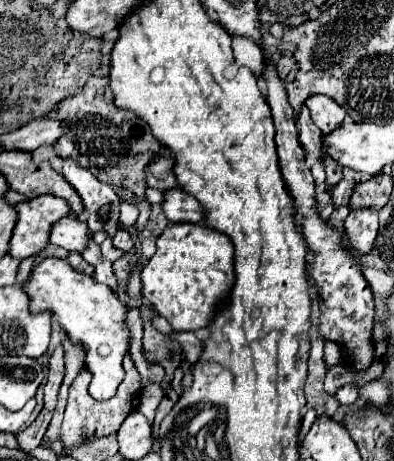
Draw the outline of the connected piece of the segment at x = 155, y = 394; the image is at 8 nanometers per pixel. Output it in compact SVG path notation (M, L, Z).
M151 383L149 387L143 389L143 393L141 393L141 403L139 403L137 411L143 413L147 421L153 421L155 409L157 409L157 405L159 405L161 399L163 399L163 389L161 389L161 385L159 385L159 383Z

